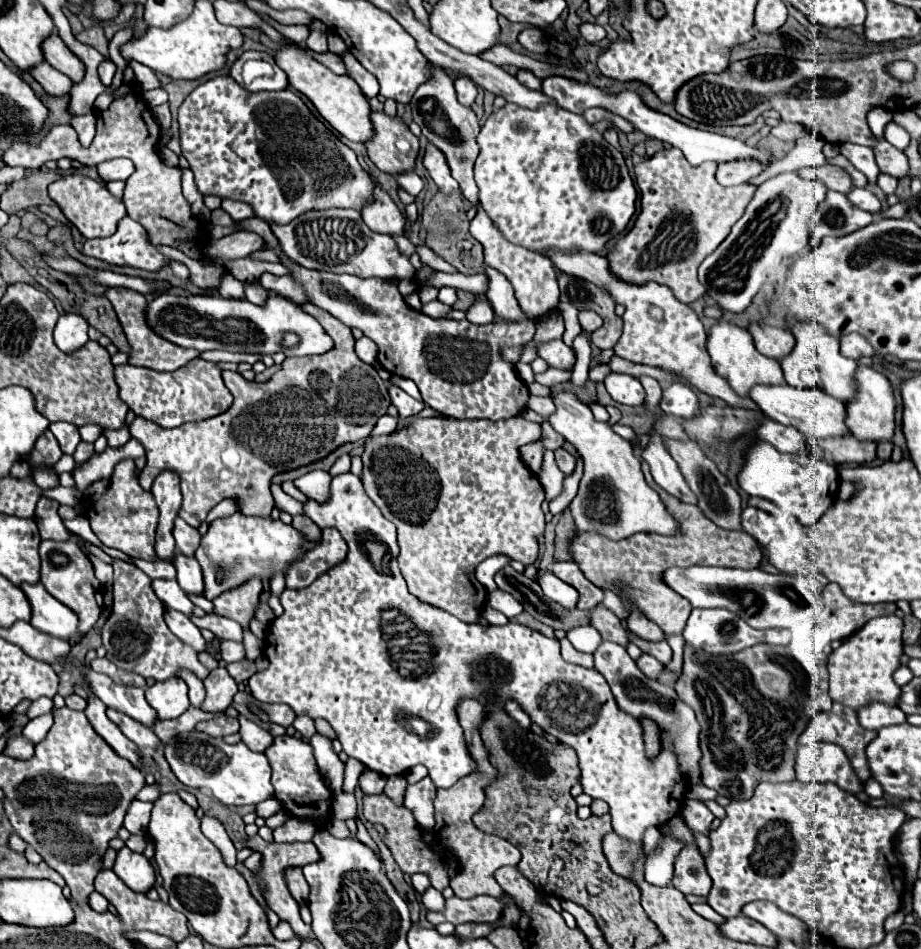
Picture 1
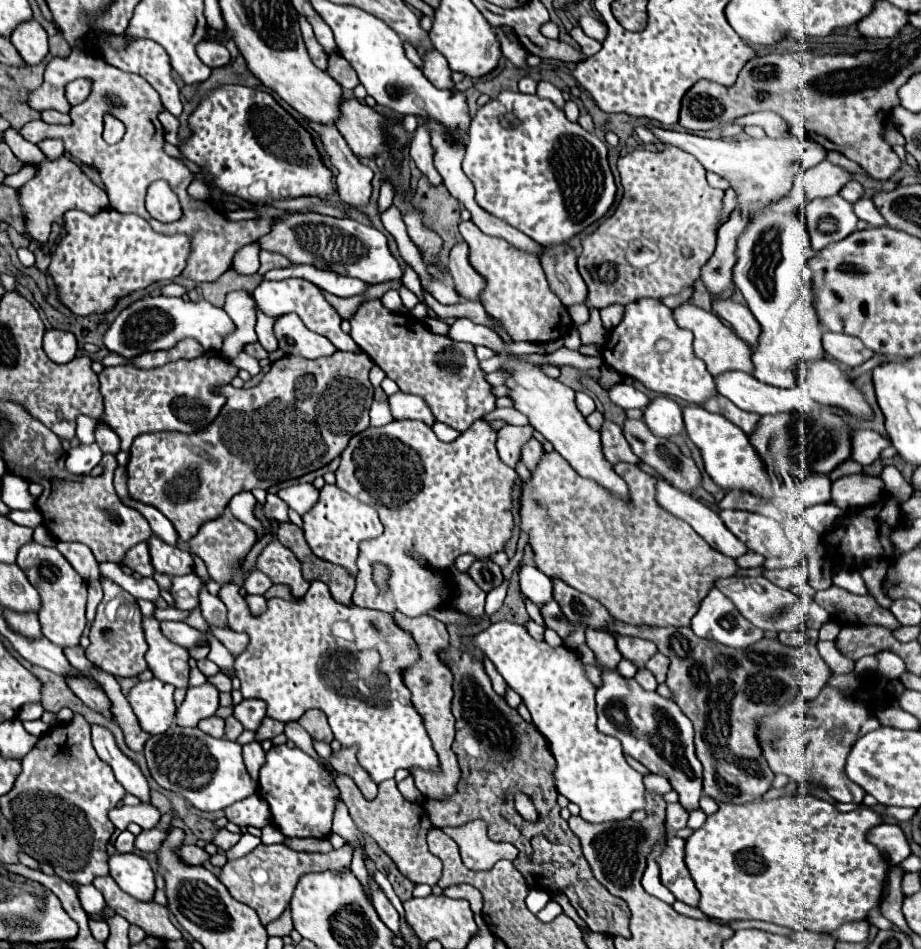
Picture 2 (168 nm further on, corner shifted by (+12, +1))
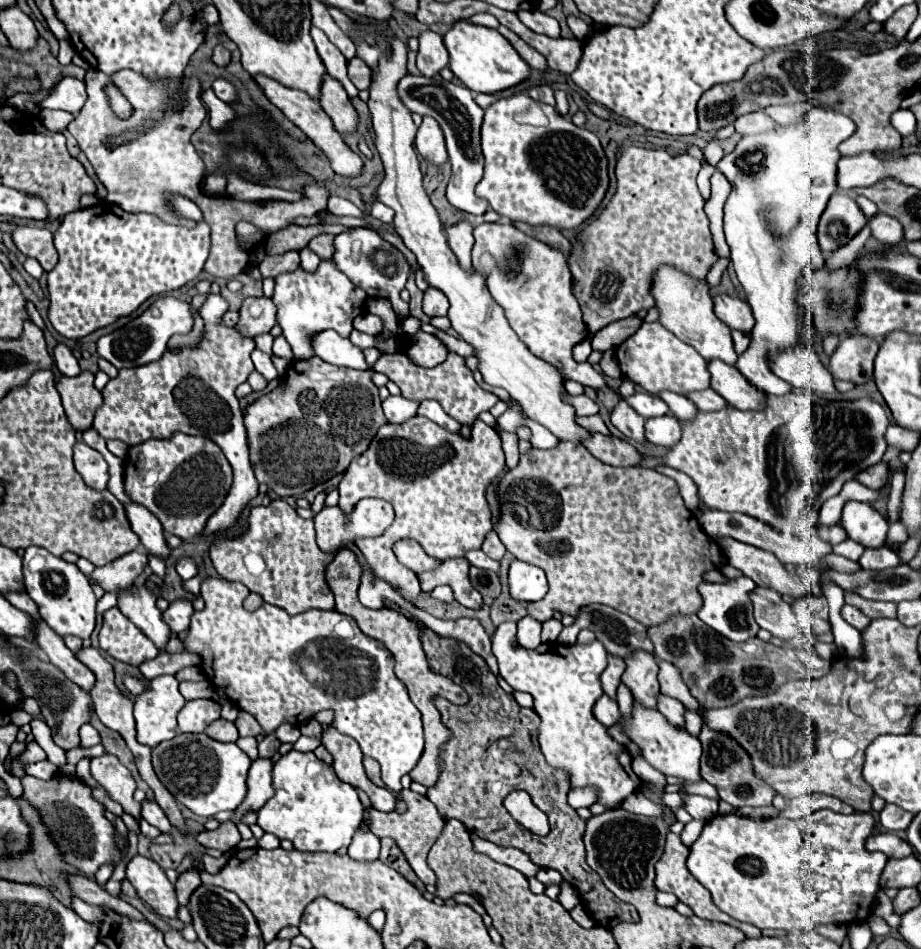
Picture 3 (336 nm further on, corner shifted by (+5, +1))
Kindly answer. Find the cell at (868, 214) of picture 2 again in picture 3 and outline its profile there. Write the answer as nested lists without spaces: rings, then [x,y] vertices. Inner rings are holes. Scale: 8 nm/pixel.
[[[876,213],[874,217],[870,217],[868,227],[872,229],[872,237],[882,243],[900,243],[904,239],[900,223],[884,213]]]

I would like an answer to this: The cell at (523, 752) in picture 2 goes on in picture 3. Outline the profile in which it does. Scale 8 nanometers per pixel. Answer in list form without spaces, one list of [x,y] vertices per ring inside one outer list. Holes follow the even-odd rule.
[[[432,629],[424,631],[422,645],[428,653],[432,669],[450,677],[470,695],[466,705],[436,699],[444,725],[452,729],[452,741],[444,747],[444,773],[440,775],[440,781],[428,789],[426,797],[438,807],[444,819],[458,819],[468,827],[468,831],[480,835],[482,839],[488,839],[500,847],[518,847],[538,867],[556,869],[564,881],[578,891],[596,925],[610,929],[616,923],[632,921],[632,907],[606,889],[600,875],[586,863],[586,849],[582,841],[584,821],[566,803],[568,781],[564,781],[564,773],[556,773],[556,769],[544,761],[538,745],[538,713],[534,709],[520,707],[510,693],[502,691],[486,661],[472,653],[466,645],[444,639],[432,633]],[[514,789],[526,789],[532,801],[548,815],[550,833],[546,837],[530,833],[506,811],[502,803]]]

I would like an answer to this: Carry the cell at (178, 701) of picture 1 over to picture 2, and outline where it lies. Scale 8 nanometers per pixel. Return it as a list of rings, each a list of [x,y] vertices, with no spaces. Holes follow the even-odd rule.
[[[159,679],[139,681],[129,691],[127,699],[145,733],[159,735],[171,727],[171,723],[175,721],[173,691],[173,685]]]

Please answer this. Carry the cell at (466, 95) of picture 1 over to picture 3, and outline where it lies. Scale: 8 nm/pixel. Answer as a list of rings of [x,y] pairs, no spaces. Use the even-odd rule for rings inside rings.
[[[426,31],[418,39],[418,69],[424,77],[436,77],[444,67],[448,67],[448,51],[442,43],[442,37],[434,31]]]

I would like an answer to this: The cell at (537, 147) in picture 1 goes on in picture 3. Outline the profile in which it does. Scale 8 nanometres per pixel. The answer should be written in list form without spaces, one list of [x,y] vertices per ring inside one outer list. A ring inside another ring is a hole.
[[[528,95],[502,97],[484,111],[482,153],[484,177],[476,185],[476,195],[486,199],[498,215],[510,221],[524,221],[532,227],[546,225],[558,231],[580,227],[600,207],[610,185],[608,159],[600,139],[592,131],[576,127],[554,107],[538,103]]]

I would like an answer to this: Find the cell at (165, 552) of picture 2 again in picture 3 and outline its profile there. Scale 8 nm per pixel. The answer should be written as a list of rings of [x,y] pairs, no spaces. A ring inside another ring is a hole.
[[[136,503],[126,505],[126,513],[128,513],[128,519],[132,521],[132,529],[134,529],[134,533],[138,533],[146,553],[166,559],[170,555],[170,547],[164,539],[164,529],[162,529],[160,521],[144,505],[136,505]]]

